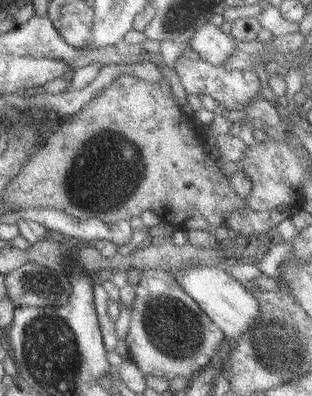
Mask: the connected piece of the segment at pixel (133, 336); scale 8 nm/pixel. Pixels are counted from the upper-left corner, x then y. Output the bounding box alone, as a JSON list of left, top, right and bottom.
[123,269,224,380]

